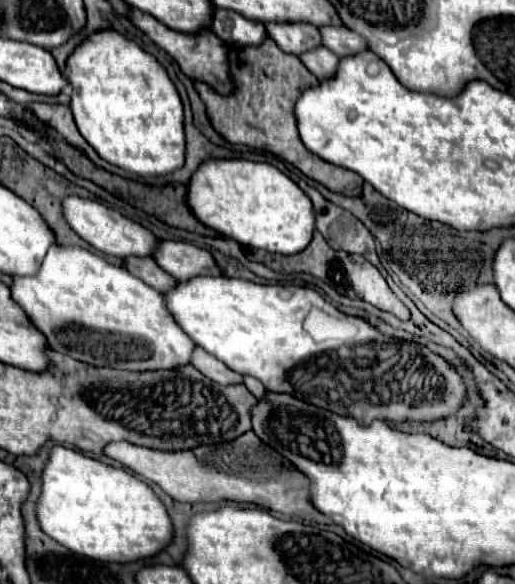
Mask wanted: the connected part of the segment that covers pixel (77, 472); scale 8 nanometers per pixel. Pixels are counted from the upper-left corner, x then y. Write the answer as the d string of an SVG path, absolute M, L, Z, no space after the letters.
M63 446L53 448L51 462L43 470L41 498L37 502L37 518L47 536L55 538L71 552L77 552L101 562L125 564L141 558L151 558L161 550L165 550L167 546L171 546L175 538L175 528L163 502L145 482L125 472L123 468L113 468L105 462L85 456L79 450L71 450Z

